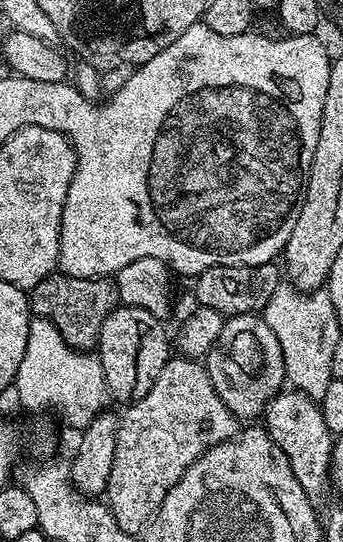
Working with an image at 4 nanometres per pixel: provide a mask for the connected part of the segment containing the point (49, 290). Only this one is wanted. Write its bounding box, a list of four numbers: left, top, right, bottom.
[29,272,118,352]

